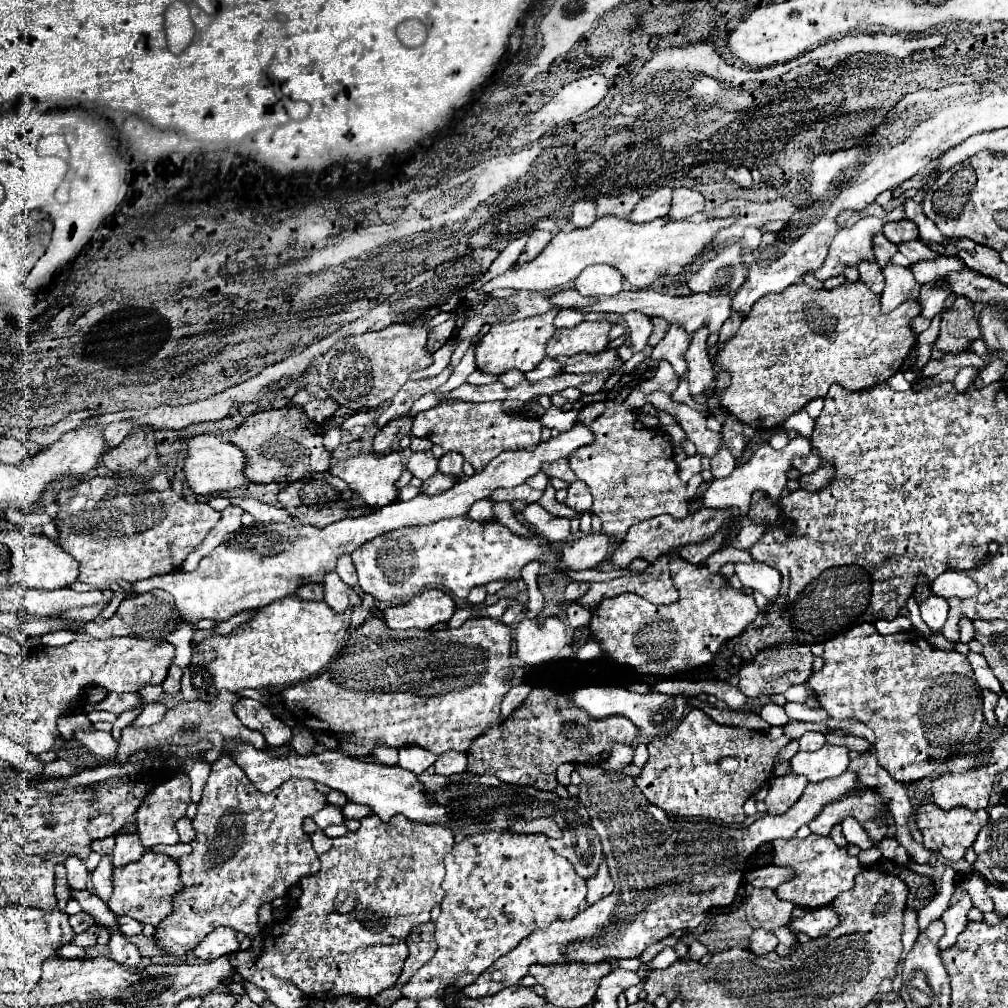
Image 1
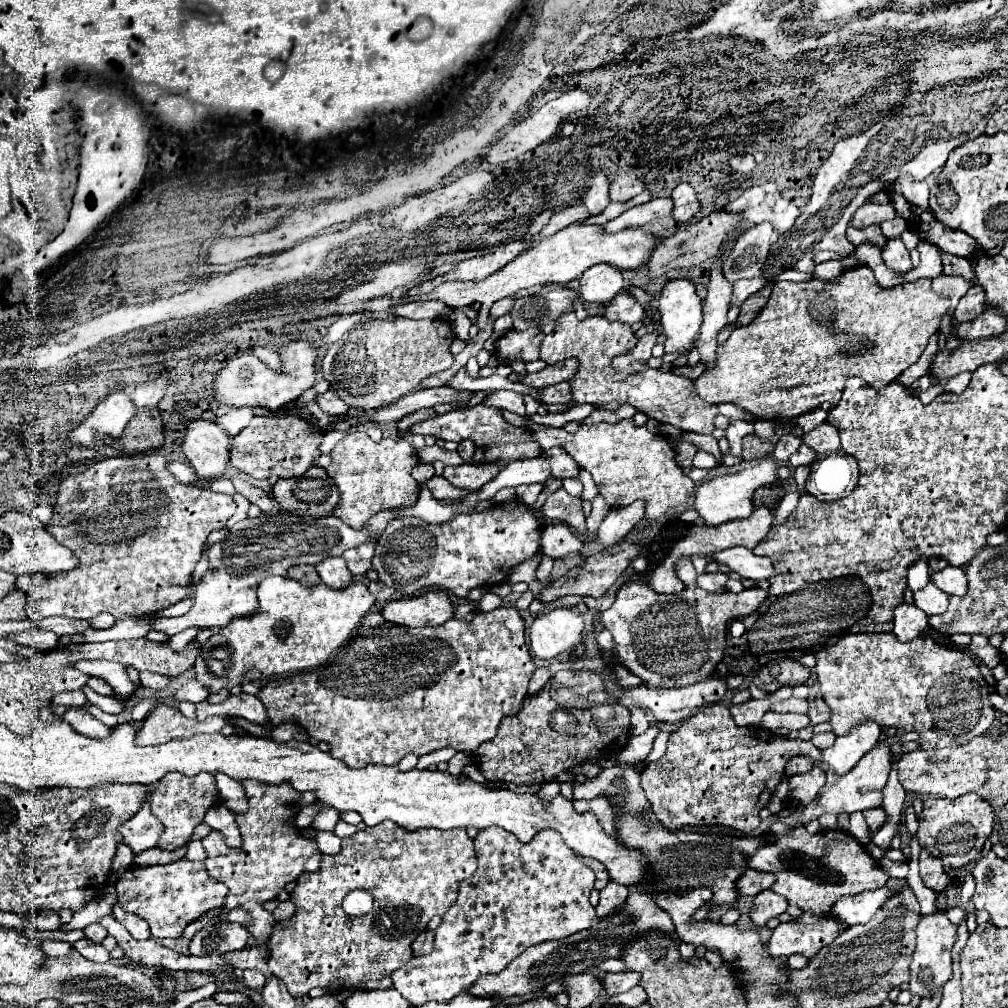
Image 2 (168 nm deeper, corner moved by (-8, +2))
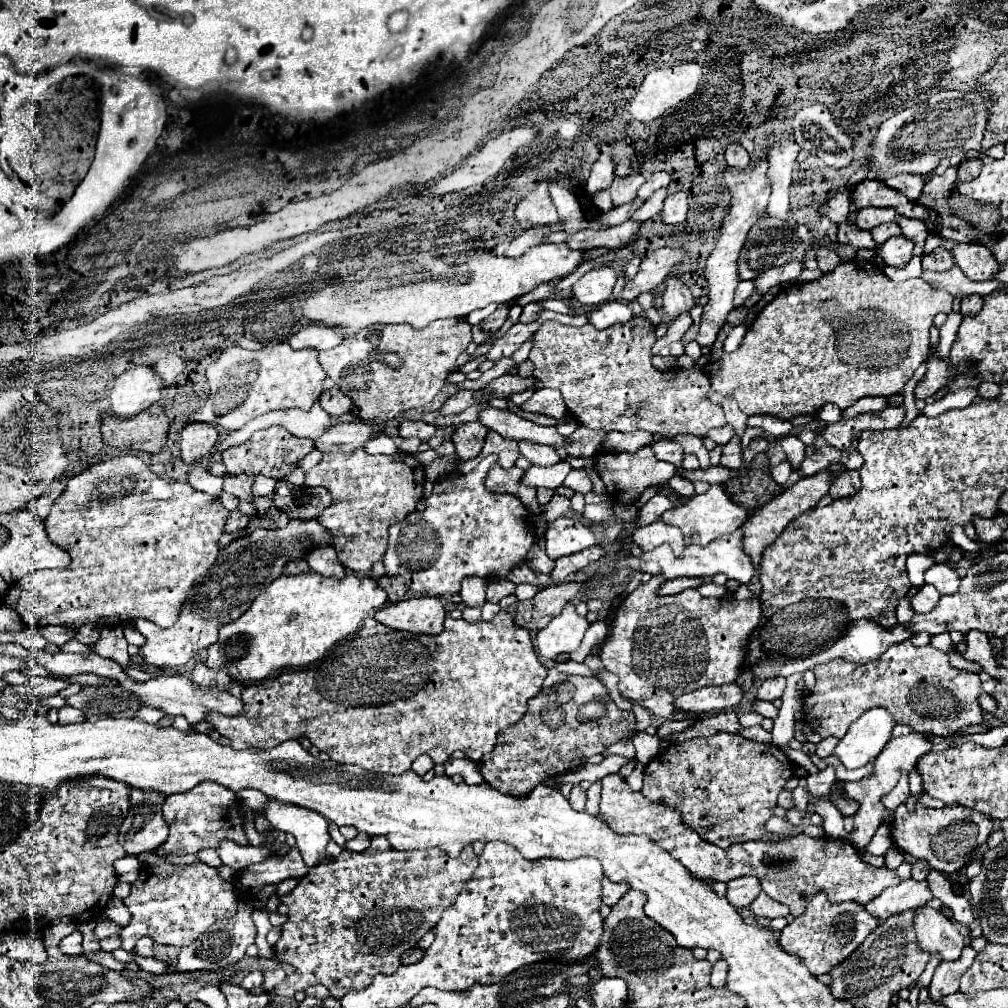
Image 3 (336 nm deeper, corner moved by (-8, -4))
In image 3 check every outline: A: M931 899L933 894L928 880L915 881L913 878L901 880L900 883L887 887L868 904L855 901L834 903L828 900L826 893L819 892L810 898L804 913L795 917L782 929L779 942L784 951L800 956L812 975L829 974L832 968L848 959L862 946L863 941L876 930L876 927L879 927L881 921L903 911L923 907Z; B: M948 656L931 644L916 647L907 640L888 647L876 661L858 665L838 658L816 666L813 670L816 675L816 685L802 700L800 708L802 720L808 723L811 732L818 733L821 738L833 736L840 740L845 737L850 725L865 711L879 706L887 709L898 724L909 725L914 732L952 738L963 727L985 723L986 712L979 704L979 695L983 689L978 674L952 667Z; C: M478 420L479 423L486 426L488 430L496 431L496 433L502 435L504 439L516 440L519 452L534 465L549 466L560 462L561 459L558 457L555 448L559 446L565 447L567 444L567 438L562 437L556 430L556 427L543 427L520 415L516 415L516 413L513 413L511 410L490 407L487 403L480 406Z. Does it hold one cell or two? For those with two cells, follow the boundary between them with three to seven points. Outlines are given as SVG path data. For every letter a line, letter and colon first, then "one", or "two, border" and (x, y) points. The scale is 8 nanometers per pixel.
A: two, border (865, 904), (864, 906), (881, 920)
B: one
C: two, border (516, 441), (526, 439), (555, 447)

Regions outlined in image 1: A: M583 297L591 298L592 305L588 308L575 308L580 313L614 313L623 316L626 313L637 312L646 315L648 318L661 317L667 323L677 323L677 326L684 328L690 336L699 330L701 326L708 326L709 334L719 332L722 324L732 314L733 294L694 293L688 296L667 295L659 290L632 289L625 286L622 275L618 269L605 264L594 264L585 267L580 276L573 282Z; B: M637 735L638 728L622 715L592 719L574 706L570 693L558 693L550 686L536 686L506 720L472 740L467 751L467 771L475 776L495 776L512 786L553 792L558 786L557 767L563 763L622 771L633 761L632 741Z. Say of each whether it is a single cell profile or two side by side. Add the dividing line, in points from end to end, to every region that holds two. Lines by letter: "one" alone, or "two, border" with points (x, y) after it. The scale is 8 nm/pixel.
A: two, border (624, 285), (613, 295), (593, 295), (590, 297)
B: two, border (631, 743), (618, 743), (601, 765)

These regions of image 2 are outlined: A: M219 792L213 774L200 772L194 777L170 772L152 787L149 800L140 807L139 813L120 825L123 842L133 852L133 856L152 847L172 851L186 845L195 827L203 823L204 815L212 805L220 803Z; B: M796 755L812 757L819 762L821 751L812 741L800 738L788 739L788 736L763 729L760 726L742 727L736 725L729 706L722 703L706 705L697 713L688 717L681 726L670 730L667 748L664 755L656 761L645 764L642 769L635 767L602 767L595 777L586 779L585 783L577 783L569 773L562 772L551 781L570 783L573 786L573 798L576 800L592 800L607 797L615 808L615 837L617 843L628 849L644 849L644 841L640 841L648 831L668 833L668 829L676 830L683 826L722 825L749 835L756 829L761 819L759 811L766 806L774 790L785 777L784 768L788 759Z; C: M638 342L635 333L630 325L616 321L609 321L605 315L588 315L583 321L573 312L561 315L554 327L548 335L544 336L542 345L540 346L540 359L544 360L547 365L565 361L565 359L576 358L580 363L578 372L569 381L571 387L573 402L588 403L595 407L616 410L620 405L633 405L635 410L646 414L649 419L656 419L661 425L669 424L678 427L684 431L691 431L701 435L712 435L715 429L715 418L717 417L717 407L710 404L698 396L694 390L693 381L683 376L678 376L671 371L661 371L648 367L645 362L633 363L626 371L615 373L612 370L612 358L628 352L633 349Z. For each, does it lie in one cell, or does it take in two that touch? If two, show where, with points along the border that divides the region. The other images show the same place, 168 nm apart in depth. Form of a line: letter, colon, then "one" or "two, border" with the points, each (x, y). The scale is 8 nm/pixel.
A: two, border (149, 800), (150, 811), (163, 827), (155, 843), (157, 845)
B: two, border (641, 769), (640, 786), (644, 791), (645, 797), (651, 804), (652, 812), (668, 828)
C: one

